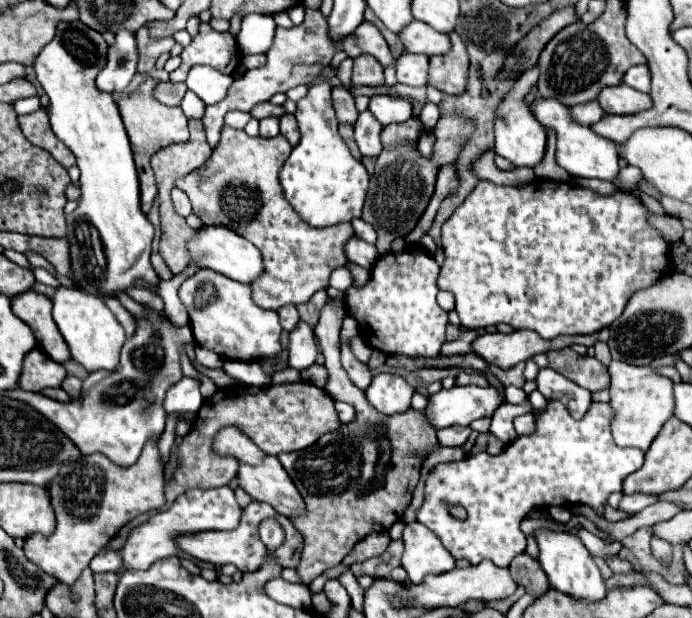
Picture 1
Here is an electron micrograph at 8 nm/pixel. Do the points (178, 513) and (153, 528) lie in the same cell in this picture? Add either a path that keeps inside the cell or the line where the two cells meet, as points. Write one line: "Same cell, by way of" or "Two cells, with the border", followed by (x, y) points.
Same cell, by way of (167, 523)

